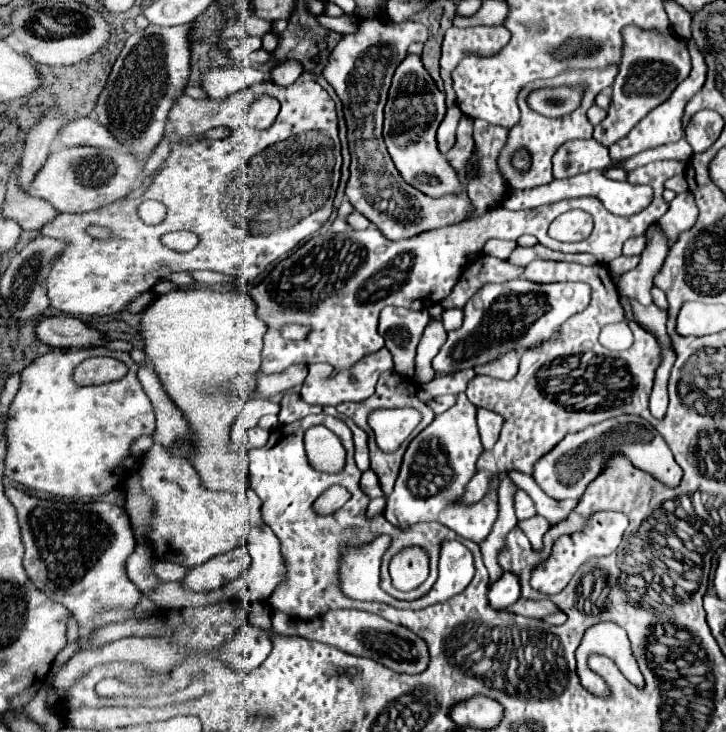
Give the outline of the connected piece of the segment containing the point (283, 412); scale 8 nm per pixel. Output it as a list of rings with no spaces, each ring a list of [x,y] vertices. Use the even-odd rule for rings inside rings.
[[[286,393],[282,403],[280,403],[280,413],[278,413],[278,421],[280,425],[288,425],[288,423],[294,423],[302,417],[306,417],[308,413],[330,413],[334,417],[340,417],[340,413],[336,411],[336,407],[322,407],[322,405],[306,405],[306,401],[302,401],[298,395],[294,393]]]

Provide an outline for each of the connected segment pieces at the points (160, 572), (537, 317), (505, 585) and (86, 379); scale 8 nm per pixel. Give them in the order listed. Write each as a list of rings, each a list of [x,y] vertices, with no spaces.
[[[158,561],[154,565],[154,575],[162,581],[180,581],[184,575],[188,573],[188,569],[182,569],[176,563],[166,563],[166,561]]]
[[[514,279],[514,281],[506,281],[506,283],[486,283],[466,303],[464,325],[458,331],[448,333],[448,341],[442,345],[438,355],[432,359],[432,367],[438,373],[460,371],[466,367],[476,367],[486,361],[492,361],[494,357],[498,357],[498,353],[506,353],[510,349],[528,349],[532,345],[538,345],[542,339],[550,337],[550,333],[554,333],[554,329],[562,321],[566,321],[574,313],[584,311],[588,301],[590,301],[590,287],[586,283],[534,285],[532,281],[526,281],[526,279]]]
[[[504,571],[500,581],[494,583],[490,587],[490,593],[488,593],[490,607],[494,607],[494,609],[504,609],[504,607],[512,605],[518,597],[520,597],[518,577],[514,573],[508,573],[508,571]]]
[[[92,357],[78,365],[74,373],[74,381],[78,385],[100,385],[122,379],[126,375],[126,367],[116,367],[116,359],[102,359]]]

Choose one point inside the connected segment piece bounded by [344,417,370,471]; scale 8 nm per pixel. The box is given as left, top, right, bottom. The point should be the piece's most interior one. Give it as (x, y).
(360, 440)

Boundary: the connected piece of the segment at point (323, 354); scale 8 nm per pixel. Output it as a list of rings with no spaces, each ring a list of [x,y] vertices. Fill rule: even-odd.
[[[656,161],[646,167],[638,167],[628,171],[628,181],[638,185],[650,185],[654,189],[654,201],[636,215],[630,217],[614,217],[610,215],[600,201],[594,197],[576,197],[562,199],[552,205],[542,205],[530,211],[508,211],[508,209],[490,209],[486,215],[468,219],[456,225],[448,225],[442,229],[432,229],[420,233],[418,237],[390,241],[372,225],[364,231],[348,229],[344,233],[322,231],[308,239],[298,251],[290,257],[276,263],[276,267],[258,283],[250,295],[256,303],[258,317],[268,325],[264,335],[262,349],[262,373],[278,373],[296,363],[330,363],[336,369],[350,367],[358,357],[366,353],[374,353],[384,347],[384,339],[378,335],[378,315],[384,307],[406,307],[416,309],[420,301],[420,309],[440,303],[446,299],[454,285],[458,283],[462,269],[466,265],[466,255],[470,251],[482,251],[484,243],[490,239],[518,239],[524,233],[538,237],[538,241],[554,251],[562,253],[590,253],[598,259],[598,263],[608,265],[614,257],[622,255],[622,245],[630,237],[640,237],[654,225],[666,211],[668,203],[662,197],[664,181],[672,175],[684,173],[682,161]],[[582,209],[588,211],[594,219],[592,235],[580,243],[562,243],[548,237],[548,225],[556,215]],[[298,323],[310,325],[310,333],[304,341],[286,341],[280,335],[284,325]]]

